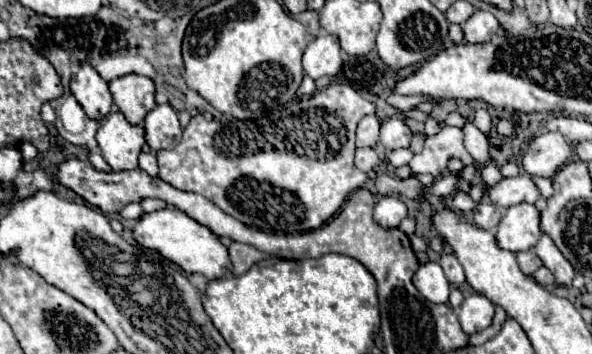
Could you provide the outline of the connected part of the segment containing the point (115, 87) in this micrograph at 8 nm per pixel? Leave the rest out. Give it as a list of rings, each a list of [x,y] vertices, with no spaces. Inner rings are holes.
[[[124,75],[110,81],[110,93],[126,121],[138,125],[154,103],[154,81],[142,75]]]

